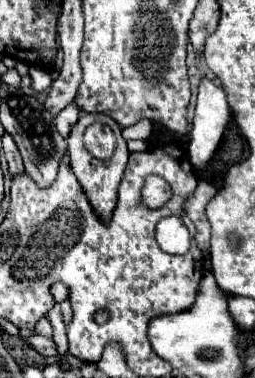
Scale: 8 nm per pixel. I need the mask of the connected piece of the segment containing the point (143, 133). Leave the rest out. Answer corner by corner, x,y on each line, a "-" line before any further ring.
140,121
140,123
136,123
136,125
128,127
128,129
124,129
122,135
124,135
126,141
130,141
130,139
148,141
150,135
152,135
152,125
150,125
150,121

